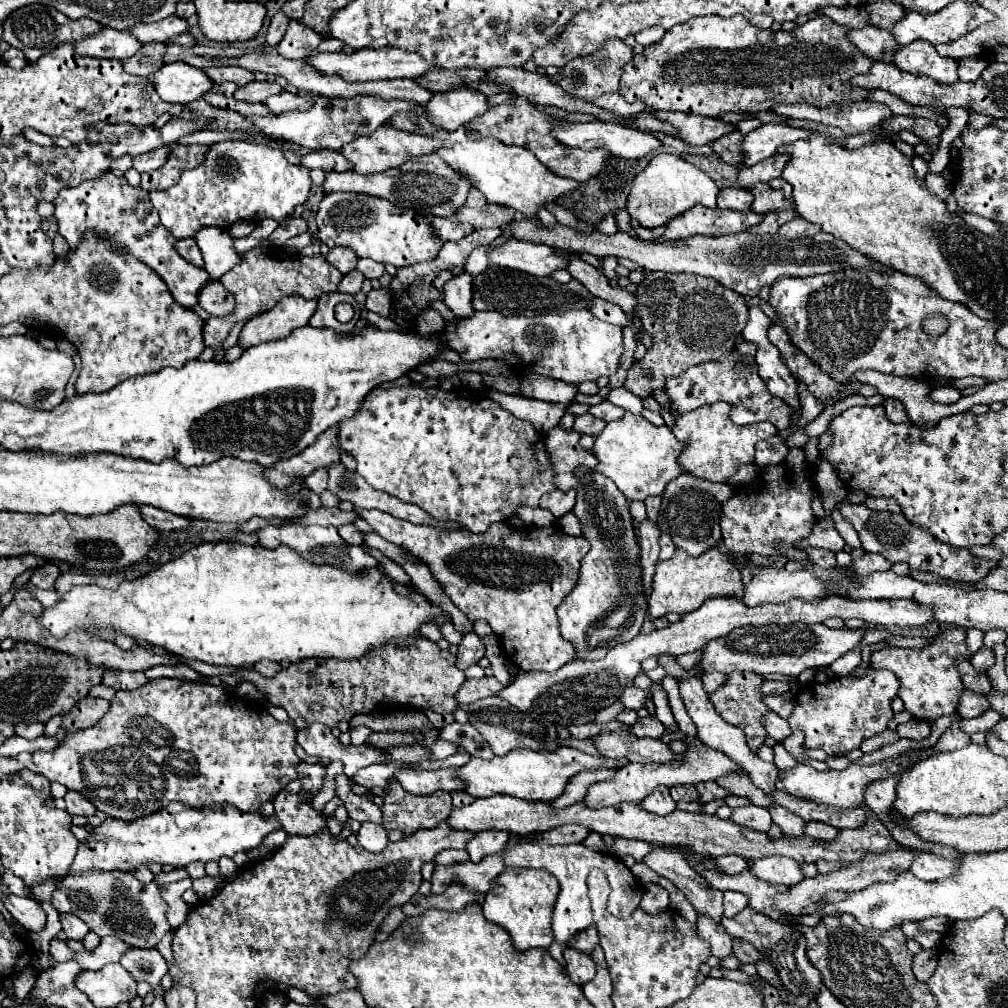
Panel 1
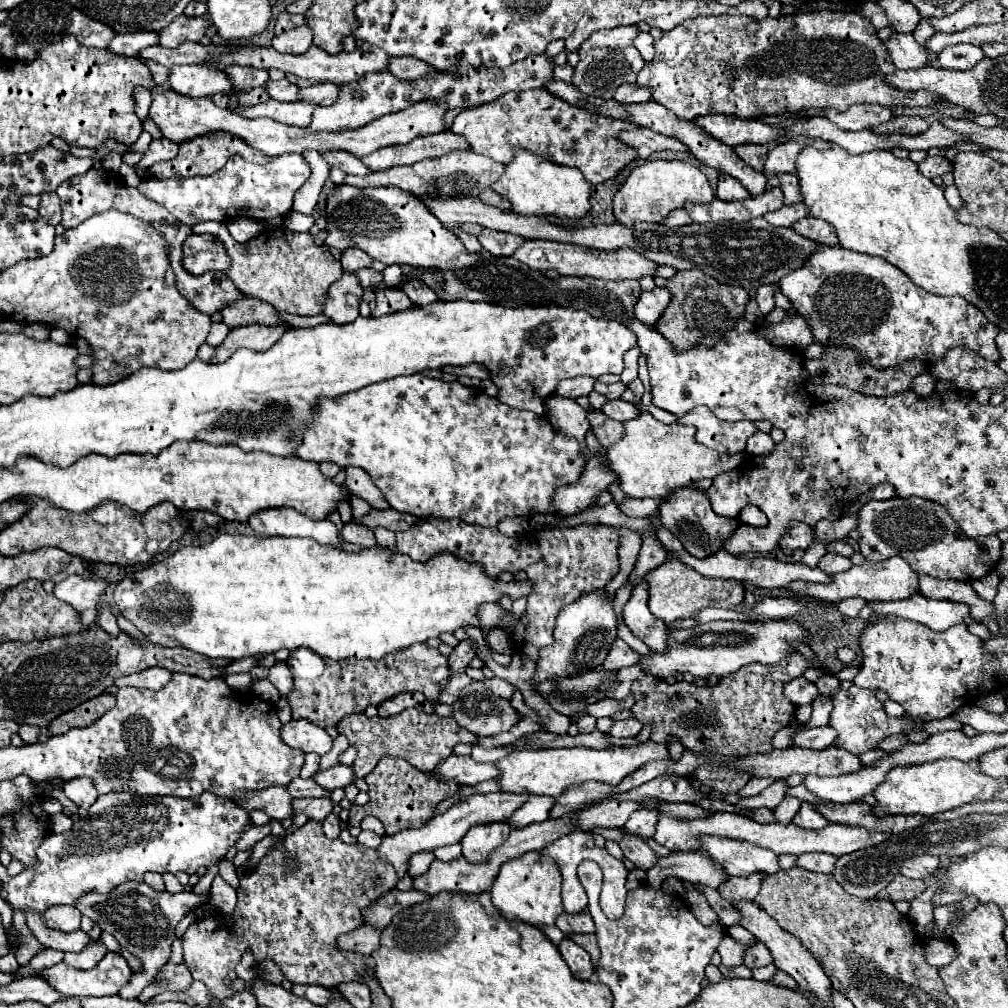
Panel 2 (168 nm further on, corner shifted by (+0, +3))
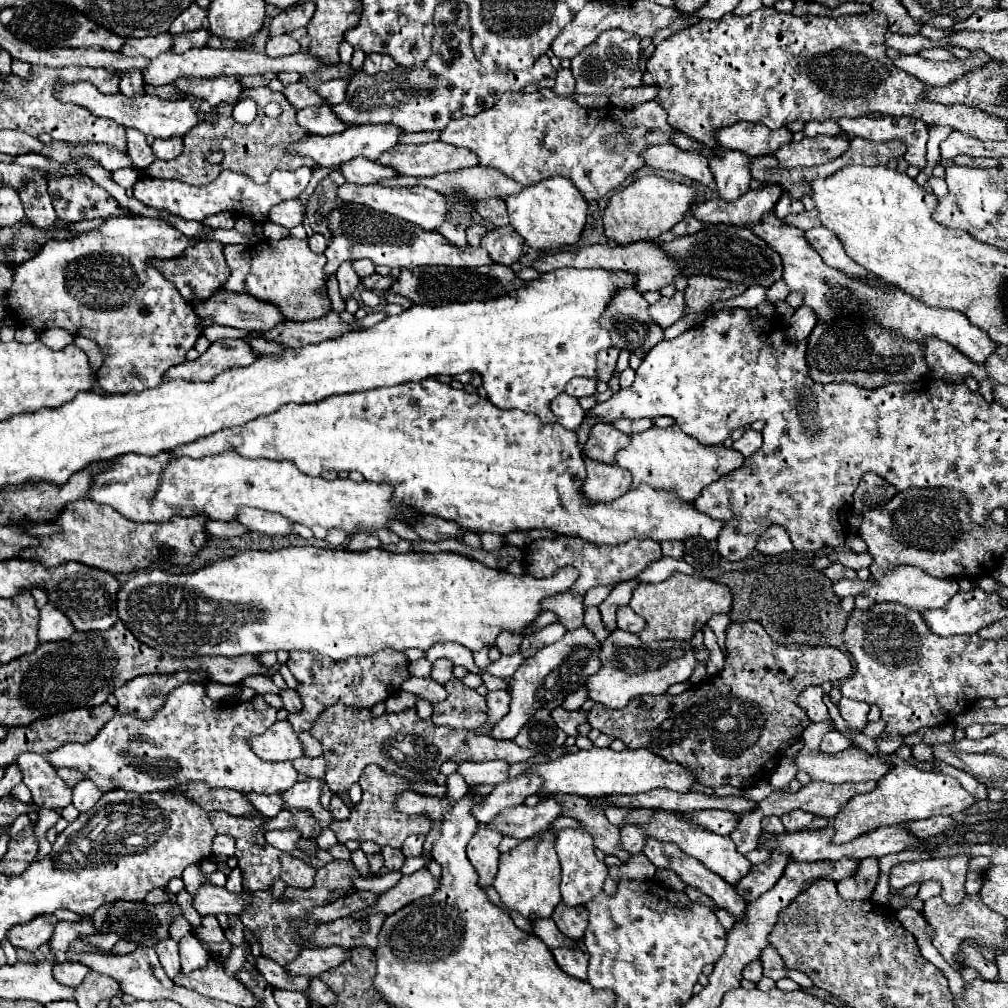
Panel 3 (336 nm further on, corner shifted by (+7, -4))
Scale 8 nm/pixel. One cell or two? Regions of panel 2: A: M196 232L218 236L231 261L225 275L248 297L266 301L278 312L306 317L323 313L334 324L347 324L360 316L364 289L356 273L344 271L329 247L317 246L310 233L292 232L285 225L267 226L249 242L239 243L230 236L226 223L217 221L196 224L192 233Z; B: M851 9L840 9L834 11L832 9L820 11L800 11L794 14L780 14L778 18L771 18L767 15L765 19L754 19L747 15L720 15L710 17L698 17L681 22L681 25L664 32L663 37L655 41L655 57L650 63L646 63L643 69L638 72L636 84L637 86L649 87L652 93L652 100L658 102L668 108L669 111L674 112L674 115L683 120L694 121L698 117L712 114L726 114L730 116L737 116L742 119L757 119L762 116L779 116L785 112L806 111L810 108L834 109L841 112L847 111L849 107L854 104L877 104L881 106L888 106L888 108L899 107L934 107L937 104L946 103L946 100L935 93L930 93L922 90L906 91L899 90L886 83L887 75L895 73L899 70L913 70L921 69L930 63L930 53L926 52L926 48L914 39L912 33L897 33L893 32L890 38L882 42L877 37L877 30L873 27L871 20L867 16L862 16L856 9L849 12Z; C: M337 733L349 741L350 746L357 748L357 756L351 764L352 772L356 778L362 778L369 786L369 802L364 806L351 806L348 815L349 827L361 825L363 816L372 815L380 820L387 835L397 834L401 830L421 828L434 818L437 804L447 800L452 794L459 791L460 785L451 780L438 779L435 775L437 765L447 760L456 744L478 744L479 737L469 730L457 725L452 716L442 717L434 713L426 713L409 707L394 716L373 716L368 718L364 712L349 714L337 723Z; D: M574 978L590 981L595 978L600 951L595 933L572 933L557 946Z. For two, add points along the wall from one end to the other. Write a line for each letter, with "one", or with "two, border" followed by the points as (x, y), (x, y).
A: two, border (343, 270), (340, 277), (329, 287), (325, 294), (322, 312)
B: two, border (884, 42), (883, 44), (890, 61), (897, 68)
C: two, border (434, 772), (422, 771), (401, 757), (386, 755), (364, 778)
D: two, border (567, 937), (585, 950), (595, 967)

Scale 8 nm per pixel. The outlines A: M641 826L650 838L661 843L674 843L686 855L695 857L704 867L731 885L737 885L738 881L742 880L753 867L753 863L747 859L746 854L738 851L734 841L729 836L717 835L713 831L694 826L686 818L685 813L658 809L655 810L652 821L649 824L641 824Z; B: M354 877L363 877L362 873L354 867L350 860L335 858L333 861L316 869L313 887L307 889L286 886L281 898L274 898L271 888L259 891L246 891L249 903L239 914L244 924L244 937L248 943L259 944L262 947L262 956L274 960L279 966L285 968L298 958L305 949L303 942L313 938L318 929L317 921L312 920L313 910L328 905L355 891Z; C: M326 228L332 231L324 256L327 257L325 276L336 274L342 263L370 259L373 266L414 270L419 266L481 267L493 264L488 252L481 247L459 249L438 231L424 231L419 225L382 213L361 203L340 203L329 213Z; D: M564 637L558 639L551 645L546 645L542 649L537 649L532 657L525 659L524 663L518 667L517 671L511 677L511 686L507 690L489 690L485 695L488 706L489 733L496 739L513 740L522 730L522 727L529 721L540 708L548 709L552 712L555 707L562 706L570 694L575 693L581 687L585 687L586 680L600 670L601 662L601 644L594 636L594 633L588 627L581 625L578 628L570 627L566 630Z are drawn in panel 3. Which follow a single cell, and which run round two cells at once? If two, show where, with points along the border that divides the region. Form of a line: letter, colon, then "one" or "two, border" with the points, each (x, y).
A: one
B: one
C: one
D: two, border (508, 689), (510, 697), (508, 711), (489, 727)

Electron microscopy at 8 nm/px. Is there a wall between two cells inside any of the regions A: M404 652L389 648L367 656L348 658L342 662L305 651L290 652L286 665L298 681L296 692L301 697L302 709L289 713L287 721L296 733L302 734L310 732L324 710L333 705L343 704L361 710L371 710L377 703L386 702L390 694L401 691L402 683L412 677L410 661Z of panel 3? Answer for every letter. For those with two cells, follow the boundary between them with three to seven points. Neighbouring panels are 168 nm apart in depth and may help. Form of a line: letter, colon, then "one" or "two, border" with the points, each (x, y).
A: one

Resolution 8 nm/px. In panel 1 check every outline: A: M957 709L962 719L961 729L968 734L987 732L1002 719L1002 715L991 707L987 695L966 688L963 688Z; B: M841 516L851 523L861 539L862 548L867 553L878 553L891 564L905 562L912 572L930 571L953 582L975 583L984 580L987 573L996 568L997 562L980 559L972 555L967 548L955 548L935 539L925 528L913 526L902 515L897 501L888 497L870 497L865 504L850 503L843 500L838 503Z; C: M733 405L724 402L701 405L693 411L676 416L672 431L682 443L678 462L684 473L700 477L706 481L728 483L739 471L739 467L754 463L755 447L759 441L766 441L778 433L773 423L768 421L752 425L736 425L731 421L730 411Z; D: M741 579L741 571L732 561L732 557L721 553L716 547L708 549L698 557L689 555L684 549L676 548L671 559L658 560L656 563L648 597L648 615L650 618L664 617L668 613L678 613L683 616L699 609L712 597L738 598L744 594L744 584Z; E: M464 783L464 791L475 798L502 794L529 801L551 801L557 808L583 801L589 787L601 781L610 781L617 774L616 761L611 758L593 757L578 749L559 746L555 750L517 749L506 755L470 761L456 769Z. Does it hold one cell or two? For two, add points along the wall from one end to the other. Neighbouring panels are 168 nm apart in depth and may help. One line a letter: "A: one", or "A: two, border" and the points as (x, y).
A: two, border (991, 708), (977, 716), (962, 720)
B: two, border (864, 505), (874, 510), (901, 513)
C: one
D: one
E: two, border (615, 766), (601, 765), (575, 774), (566, 783), (562, 792), (552, 801)

